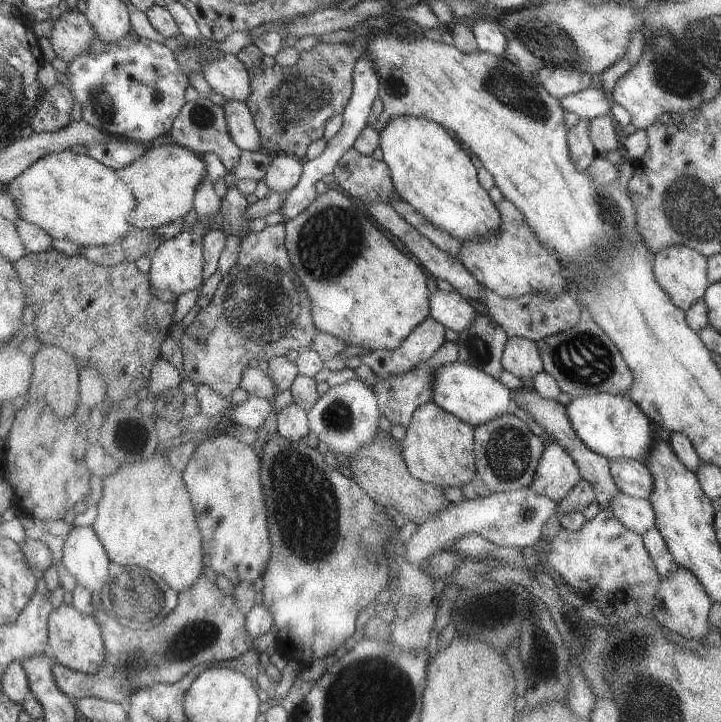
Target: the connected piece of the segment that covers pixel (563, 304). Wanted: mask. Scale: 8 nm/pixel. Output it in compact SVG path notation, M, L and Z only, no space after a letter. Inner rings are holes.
M483 288L483 297L485 300L479 307L505 330L508 338L521 337L536 344L541 339L547 339L573 328L580 320L582 312L576 299L570 296L568 290L556 299L533 293L527 293L522 297L508 298L500 297L497 293Z

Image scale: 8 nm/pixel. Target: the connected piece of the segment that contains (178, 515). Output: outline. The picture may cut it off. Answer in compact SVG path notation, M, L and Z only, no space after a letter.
M150 458L135 463L120 464L119 470L103 479L104 490L97 505L98 516L92 528L112 563L139 567L159 577L178 595L188 591L203 574L201 528L188 493L183 474L176 472L168 460Z

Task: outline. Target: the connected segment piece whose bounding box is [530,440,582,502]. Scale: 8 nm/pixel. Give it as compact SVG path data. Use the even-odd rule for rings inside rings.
M555 440L550 446L546 446L530 487L534 492L559 502L580 480L580 470L573 457Z

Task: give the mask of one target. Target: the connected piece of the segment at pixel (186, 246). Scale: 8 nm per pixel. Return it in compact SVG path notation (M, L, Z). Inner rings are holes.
M185 229L177 236L165 240L151 257L152 265L149 276L154 289L170 290L178 297L195 289L200 289L206 280L204 274L204 250L202 236L194 236L191 230Z

